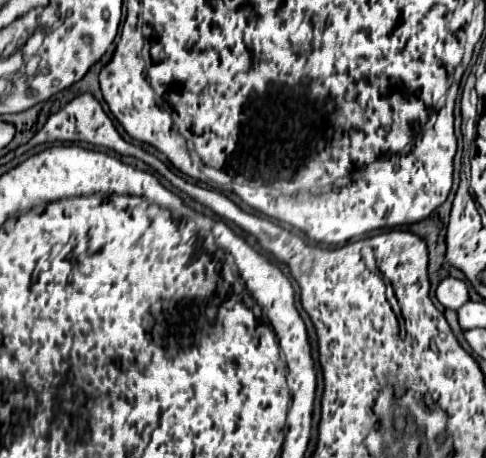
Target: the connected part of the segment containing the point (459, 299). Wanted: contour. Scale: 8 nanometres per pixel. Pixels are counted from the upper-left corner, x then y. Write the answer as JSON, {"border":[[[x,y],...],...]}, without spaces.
{"border":[[[444,278],[436,288],[436,298],[442,306],[450,310],[460,310],[466,302],[470,302],[470,290],[464,280],[458,278]]]}

